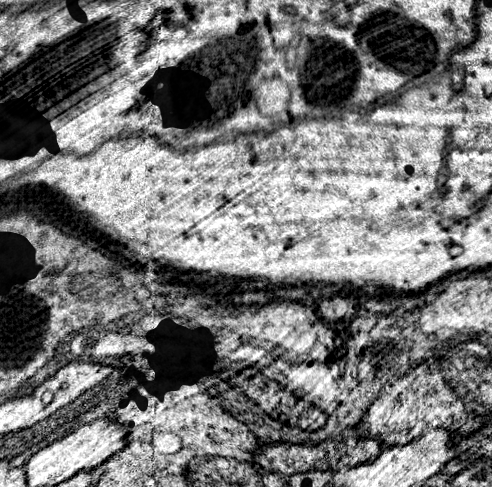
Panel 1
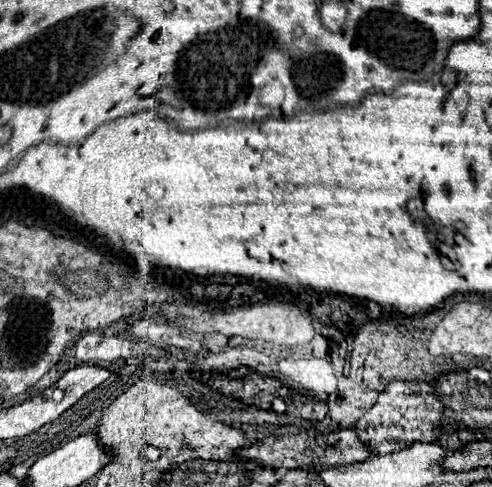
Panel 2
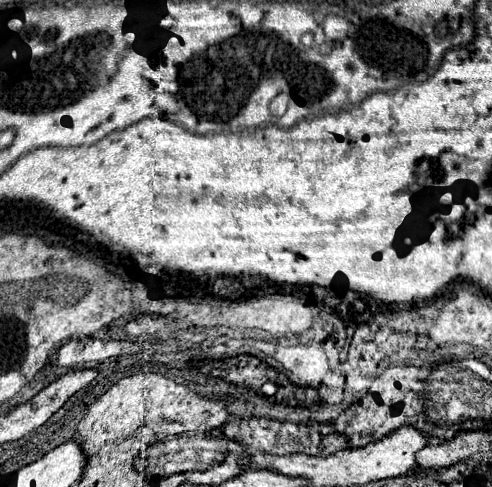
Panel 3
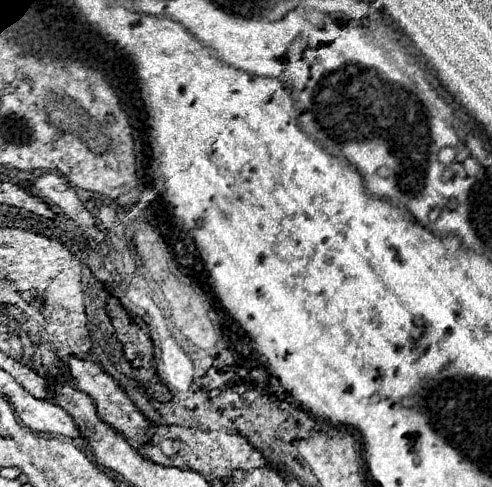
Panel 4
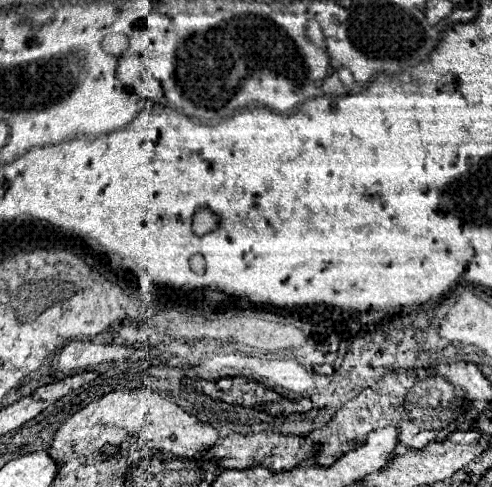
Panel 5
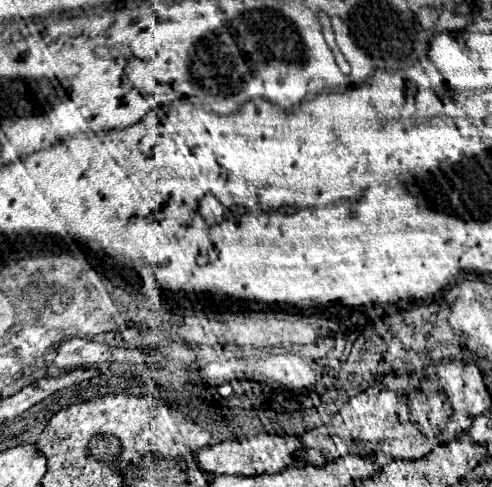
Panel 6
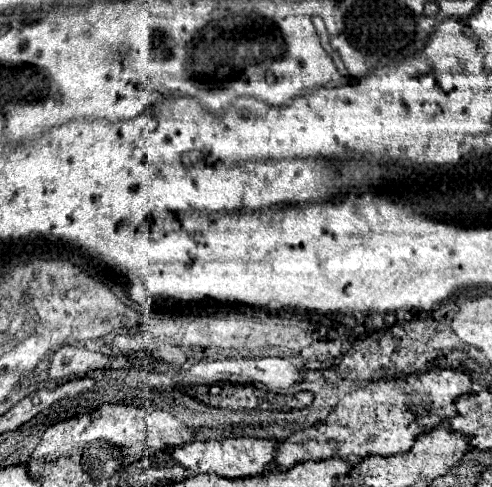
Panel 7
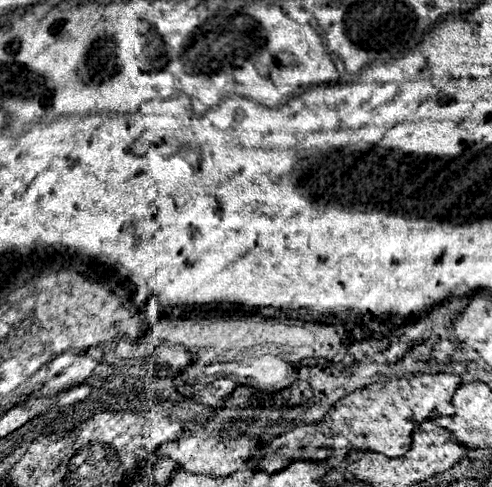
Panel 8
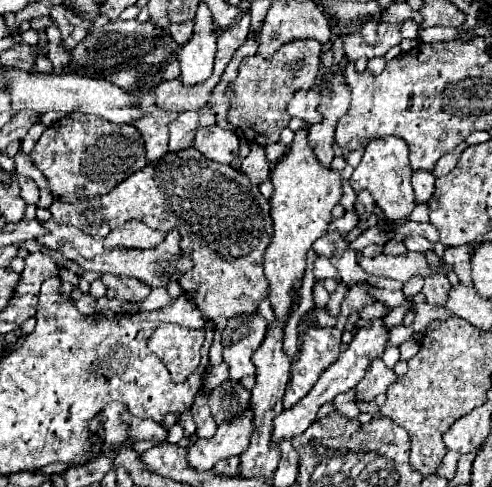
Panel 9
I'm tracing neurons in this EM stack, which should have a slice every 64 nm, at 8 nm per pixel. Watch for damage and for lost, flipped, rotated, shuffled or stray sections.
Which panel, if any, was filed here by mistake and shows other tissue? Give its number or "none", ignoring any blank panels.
9

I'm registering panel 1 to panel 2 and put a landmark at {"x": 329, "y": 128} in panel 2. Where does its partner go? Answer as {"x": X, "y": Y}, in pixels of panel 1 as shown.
{"x": 339, "y": 128}

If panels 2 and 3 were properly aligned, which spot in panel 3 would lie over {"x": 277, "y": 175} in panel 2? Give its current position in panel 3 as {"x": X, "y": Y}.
{"x": 281, "y": 183}

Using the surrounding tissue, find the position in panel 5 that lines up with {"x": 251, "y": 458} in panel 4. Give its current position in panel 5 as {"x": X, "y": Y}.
{"x": 412, "y": 380}

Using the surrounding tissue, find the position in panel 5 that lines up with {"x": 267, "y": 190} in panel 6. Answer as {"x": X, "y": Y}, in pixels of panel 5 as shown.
{"x": 265, "y": 187}

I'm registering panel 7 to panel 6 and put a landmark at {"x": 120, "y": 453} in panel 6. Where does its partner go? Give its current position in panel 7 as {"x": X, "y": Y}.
{"x": 119, "y": 456}

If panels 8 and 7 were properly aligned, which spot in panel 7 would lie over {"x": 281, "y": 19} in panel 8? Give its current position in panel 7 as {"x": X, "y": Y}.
{"x": 287, "y": 18}

